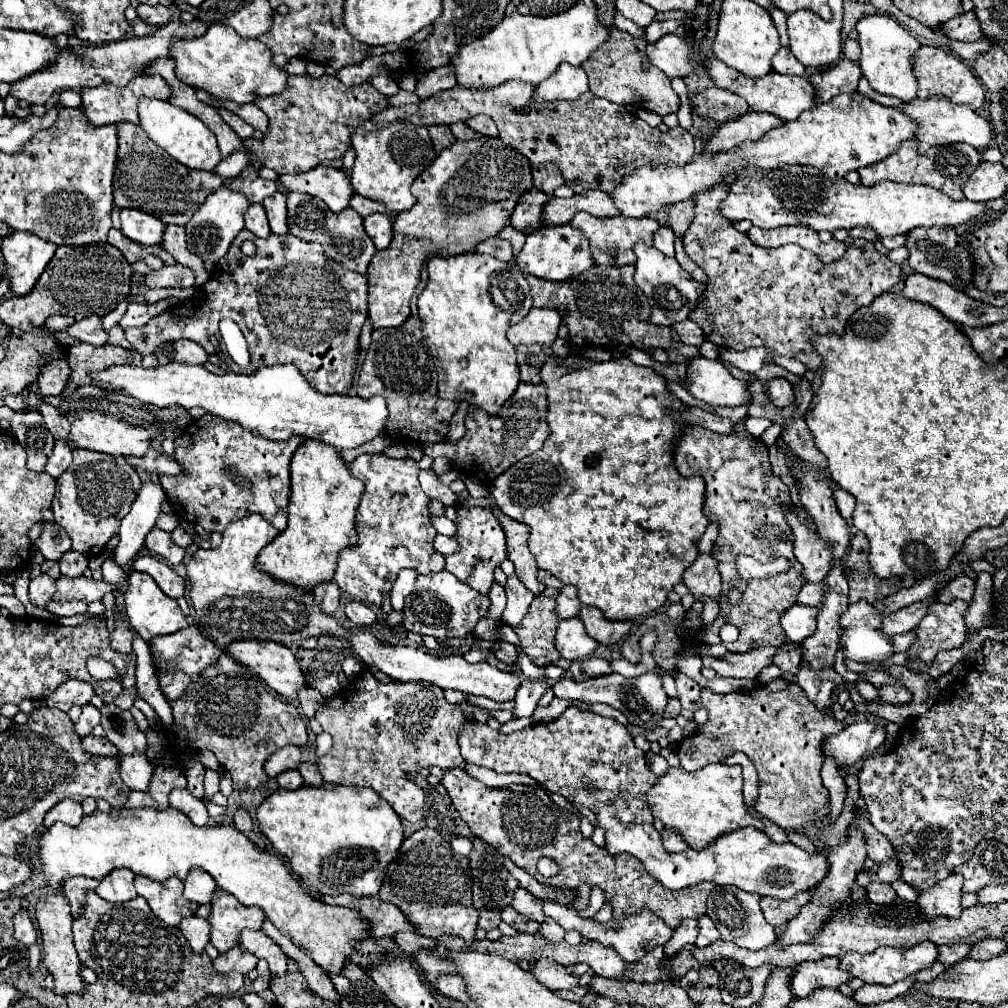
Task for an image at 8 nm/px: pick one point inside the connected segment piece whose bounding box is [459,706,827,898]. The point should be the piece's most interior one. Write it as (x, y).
(591, 760)

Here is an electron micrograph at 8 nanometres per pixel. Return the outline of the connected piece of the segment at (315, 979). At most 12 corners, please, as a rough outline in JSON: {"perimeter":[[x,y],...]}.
{"perimeter":[[269,920],[263,930],[297,962],[317,996],[339,1002],[331,978]]}

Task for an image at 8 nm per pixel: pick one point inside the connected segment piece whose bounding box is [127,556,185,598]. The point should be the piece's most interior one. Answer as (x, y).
(167, 579)

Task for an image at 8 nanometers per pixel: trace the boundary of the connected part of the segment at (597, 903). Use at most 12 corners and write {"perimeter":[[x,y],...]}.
{"perimeter":[[593,887],[587,909],[580,911],[585,918],[593,917],[605,903],[603,891]]}

